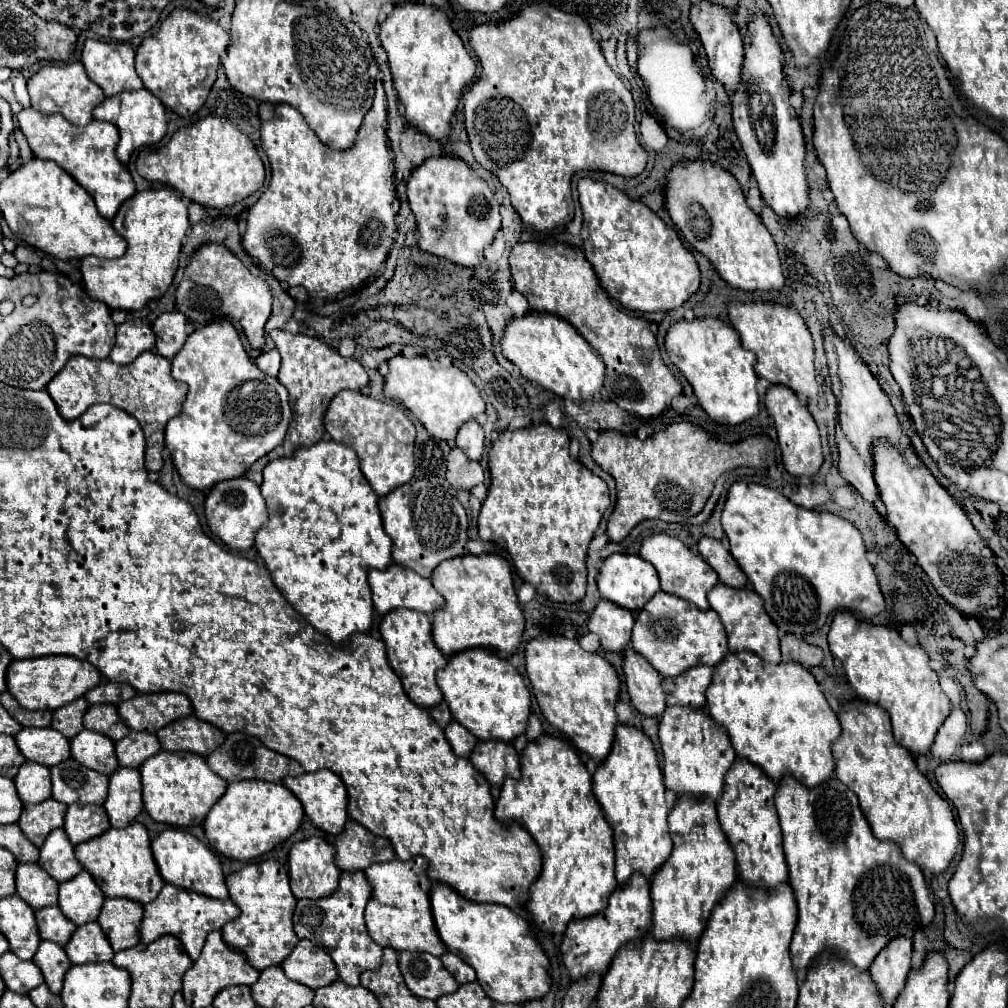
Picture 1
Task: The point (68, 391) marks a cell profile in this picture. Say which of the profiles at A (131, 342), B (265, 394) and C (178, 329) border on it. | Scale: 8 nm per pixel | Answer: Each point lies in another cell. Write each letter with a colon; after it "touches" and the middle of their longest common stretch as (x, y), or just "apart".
A: touches (131, 361)
B: touches (181, 405)
C: touches (161, 354)

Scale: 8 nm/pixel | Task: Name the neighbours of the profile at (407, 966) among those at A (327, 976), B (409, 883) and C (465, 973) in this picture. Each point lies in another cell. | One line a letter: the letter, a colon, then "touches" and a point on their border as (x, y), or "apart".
A: apart
B: touches (420, 952)
C: touches (449, 971)

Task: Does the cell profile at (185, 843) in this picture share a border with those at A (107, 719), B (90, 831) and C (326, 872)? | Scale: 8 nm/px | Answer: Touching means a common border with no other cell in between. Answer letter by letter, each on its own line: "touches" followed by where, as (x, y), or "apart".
A: apart
B: apart
C: apart

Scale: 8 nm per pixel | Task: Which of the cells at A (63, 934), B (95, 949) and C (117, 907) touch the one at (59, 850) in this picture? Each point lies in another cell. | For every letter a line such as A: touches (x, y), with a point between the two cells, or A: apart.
A: apart
B: apart
C: apart

